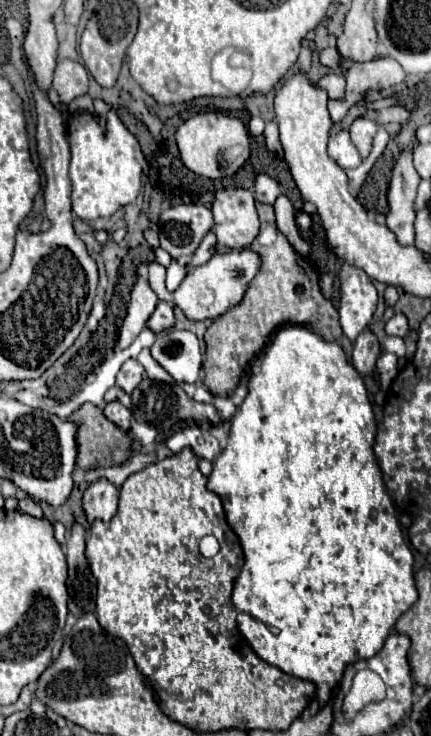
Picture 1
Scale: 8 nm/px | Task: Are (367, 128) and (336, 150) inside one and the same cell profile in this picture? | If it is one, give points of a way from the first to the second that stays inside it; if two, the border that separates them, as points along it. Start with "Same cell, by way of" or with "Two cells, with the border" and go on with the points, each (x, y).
Two cells, with the border (349, 129), (351, 141), (354, 143), (354, 146), (356, 146), (356, 148), (358, 149), (361, 159)

